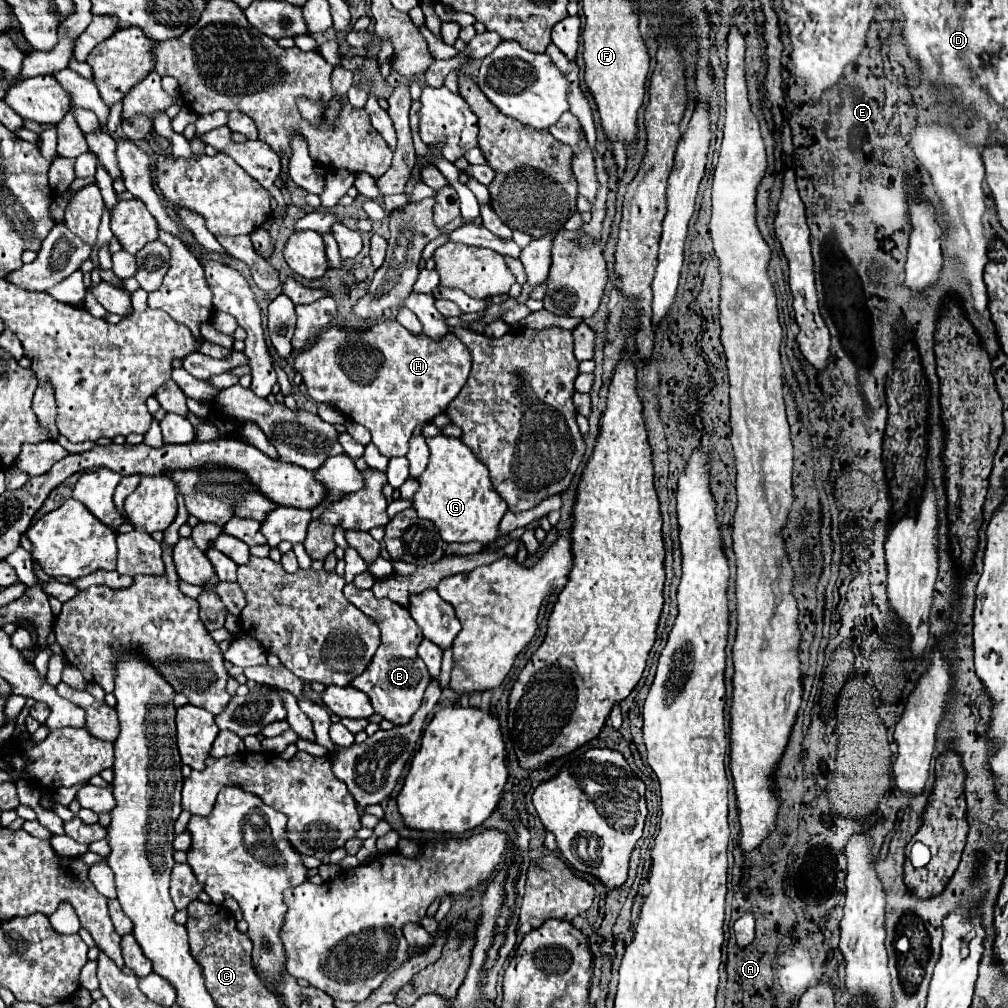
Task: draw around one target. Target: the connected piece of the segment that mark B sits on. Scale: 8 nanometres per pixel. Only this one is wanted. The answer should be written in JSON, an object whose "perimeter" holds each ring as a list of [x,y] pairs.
{"perimeter":[[[346,583],[344,595],[354,607],[358,607],[362,613],[374,619],[378,627],[382,629],[382,643],[372,663],[360,677],[352,681],[352,687],[364,691],[372,699],[374,711],[380,713],[384,719],[392,721],[394,725],[406,725],[410,717],[418,711],[418,707],[422,705],[424,691],[432,679],[426,665],[416,653],[422,641],[422,631],[404,607],[392,603],[390,599],[376,599],[370,589],[364,591],[364,589],[354,587],[354,583]]]}

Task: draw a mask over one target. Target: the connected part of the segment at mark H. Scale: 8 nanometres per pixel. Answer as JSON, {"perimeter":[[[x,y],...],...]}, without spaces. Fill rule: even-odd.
{"perimeter":[[[396,319],[380,321],[366,331],[342,331],[340,335],[338,325],[332,325],[294,355],[294,369],[302,375],[308,395],[318,403],[328,403],[340,409],[348,419],[368,427],[368,431],[372,433],[372,443],[386,457],[406,455],[412,431],[446,411],[450,399],[454,399],[464,387],[470,365],[470,351],[452,331],[436,343],[426,335],[412,335]],[[440,397],[446,397],[446,401],[442,403]]]}

